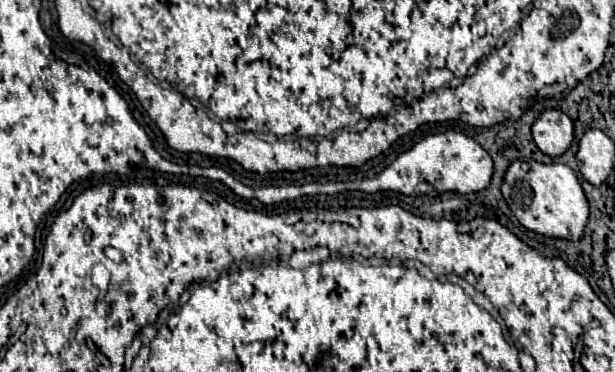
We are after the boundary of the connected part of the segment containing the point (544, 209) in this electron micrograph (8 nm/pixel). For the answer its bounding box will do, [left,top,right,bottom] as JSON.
[502,161,588,239]

